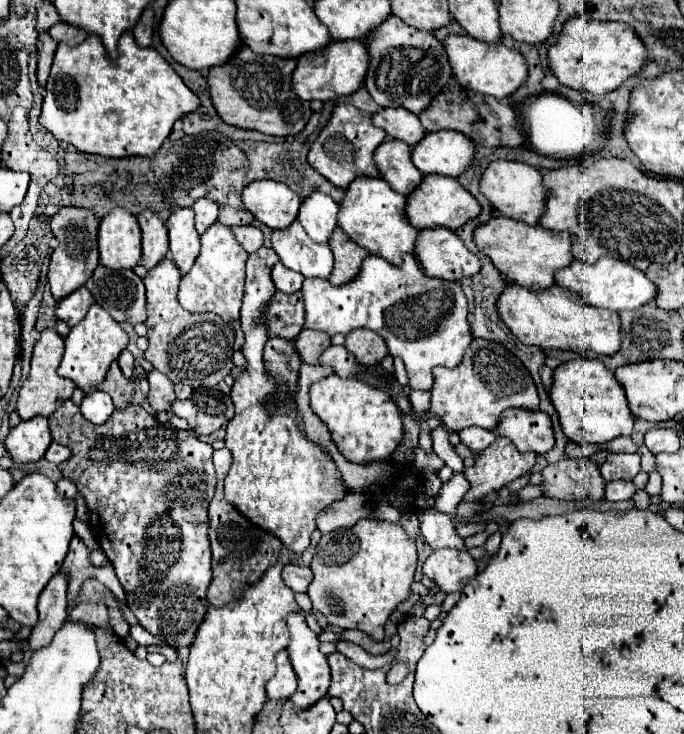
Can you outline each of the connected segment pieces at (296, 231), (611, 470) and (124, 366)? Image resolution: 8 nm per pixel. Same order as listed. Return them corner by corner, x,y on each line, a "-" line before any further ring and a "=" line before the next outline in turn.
298,221
282,231
272,231
272,249
288,269
304,277
324,279
332,273
332,249
312,241
=
614,453
600,465
600,473
606,481
632,481
640,473
640,457
638,453
=
124,349
122,355
118,357
118,365
120,365
124,377
132,377
134,375
134,369
136,369
134,367
134,357
132,357
132,353
128,349

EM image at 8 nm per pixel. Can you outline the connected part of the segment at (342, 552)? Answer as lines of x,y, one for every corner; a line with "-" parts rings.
360,519
352,527
342,527
332,533
326,533
316,545
316,551
310,563
310,569
314,573
314,579
308,587
312,607
324,613
328,623
338,629
358,629
370,635
374,641
382,641
384,623
388,621
390,613
410,595
410,585
414,581
416,563
418,563
416,545
414,541
408,539
402,525
388,523
388,521

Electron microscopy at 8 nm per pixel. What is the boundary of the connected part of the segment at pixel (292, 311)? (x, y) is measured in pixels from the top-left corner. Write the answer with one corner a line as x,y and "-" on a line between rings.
276,291
268,309
264,309
264,315
264,321
268,321
268,337
296,339
304,327
302,293

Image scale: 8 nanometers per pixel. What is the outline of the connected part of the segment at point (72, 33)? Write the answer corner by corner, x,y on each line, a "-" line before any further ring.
56,23
48,33
52,33
52,37
58,41
58,43
66,43
66,45
80,45
88,35
80,29
74,29
66,23

